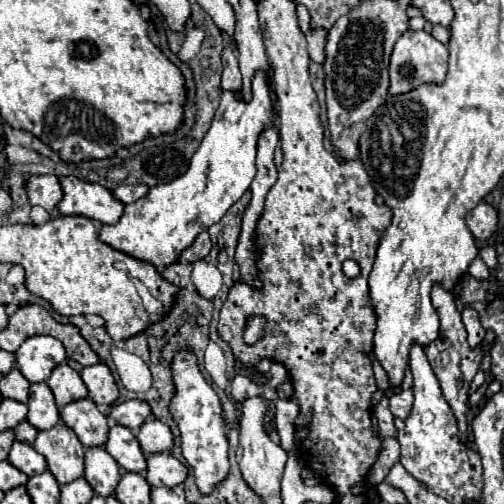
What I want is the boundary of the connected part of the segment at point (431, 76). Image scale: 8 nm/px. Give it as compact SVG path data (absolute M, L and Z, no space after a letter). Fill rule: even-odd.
M405 31L399 41L393 47L391 53L391 67L389 67L389 75L391 75L391 87L389 93L391 95L401 95L407 93L411 89L417 89L423 83L441 83L445 79L447 73L447 47L443 43L439 43L437 39L433 39L431 33L427 31Z

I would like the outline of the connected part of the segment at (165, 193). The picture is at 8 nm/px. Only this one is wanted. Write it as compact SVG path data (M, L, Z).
M257 71L251 81L253 99L245 103L241 91L223 91L219 109L213 117L211 129L195 151L189 171L179 179L151 187L145 197L125 205L121 219L115 225L103 225L99 239L117 251L135 259L149 261L157 269L175 263L183 249L187 249L205 225L217 223L227 209L241 199L255 177L255 155L259 135L275 127L277 115L271 99L271 71Z

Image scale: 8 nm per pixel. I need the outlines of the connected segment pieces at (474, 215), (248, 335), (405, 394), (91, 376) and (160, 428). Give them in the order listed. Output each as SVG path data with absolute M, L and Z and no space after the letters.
M479 203L475 209L471 209L465 217L469 231L473 233L475 239L487 241L499 227L497 219L497 209L489 203Z
M259 315L257 317L251 317L247 321L247 327L245 327L245 343L253 345L255 341L259 341L261 335L263 335L263 327L265 327L263 317L259 317Z
M401 391L397 395L391 395L391 413L399 419L407 419L411 413L411 405L413 405L413 391Z
M97 363L97 365L91 365L91 367L85 367L81 371L81 377L89 389L89 397L101 405L101 407L109 407L117 401L119 397L119 389L117 389L117 383L113 379L113 373L111 369L105 365L105 363Z
M147 419L139 433L137 433L137 439L139 439L139 445L141 449L147 453L147 455L153 455L153 453L169 453L173 449L173 443L175 443L175 437L171 433L171 429L161 423L159 419Z

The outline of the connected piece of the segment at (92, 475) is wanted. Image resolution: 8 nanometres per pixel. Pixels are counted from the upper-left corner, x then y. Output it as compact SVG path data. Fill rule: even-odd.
M89 447L85 451L85 479L97 495L113 495L121 481L117 461L103 447Z

